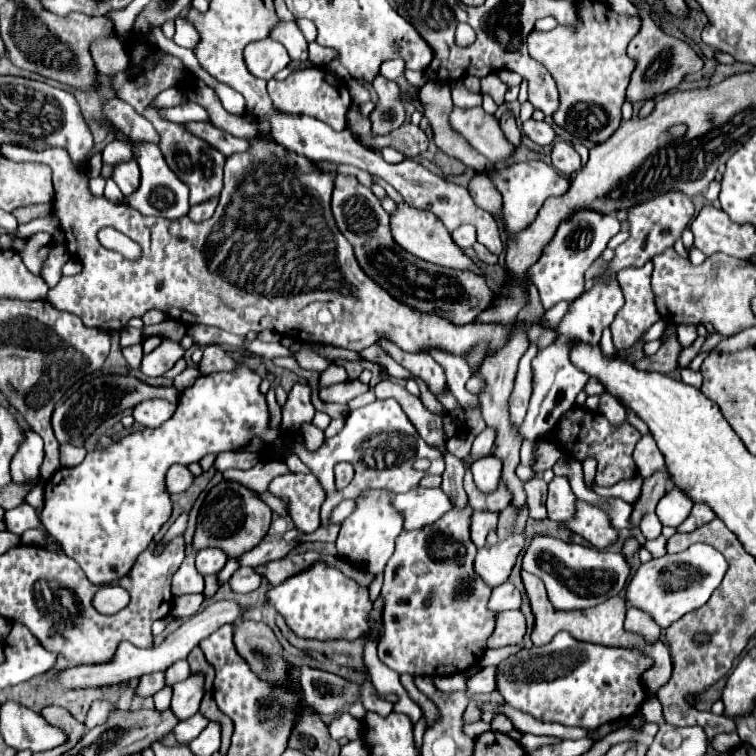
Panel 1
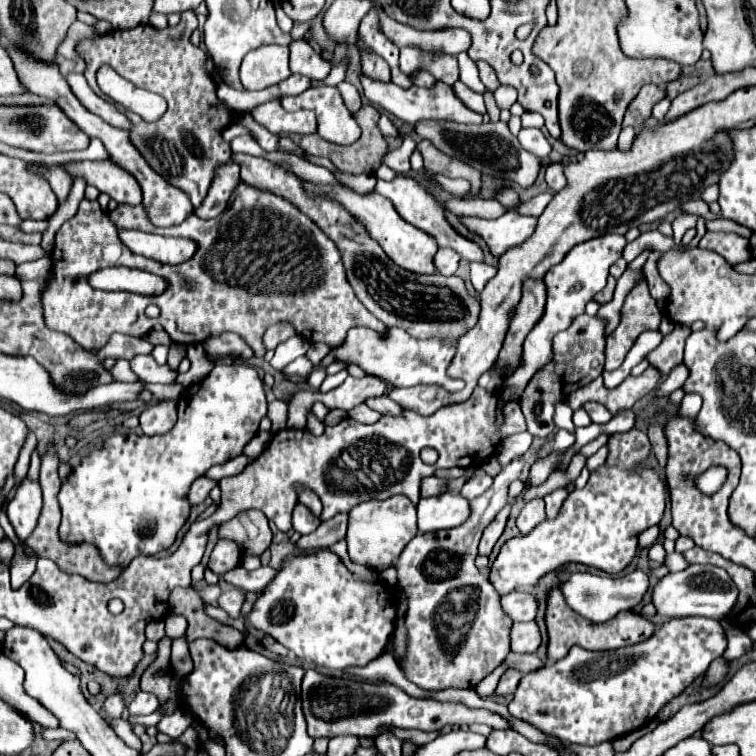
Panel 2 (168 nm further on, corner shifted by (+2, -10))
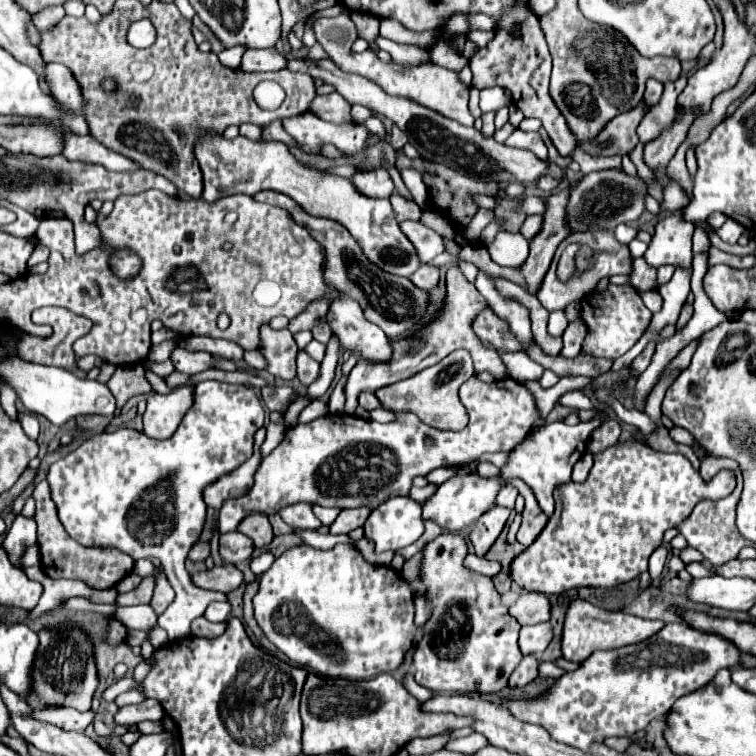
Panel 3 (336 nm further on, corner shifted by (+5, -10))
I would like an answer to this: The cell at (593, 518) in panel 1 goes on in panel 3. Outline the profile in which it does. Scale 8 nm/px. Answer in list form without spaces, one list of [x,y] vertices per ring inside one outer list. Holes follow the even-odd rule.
[[[618,442],[594,456],[594,466],[586,482],[570,482],[556,488],[554,516],[542,534],[510,562],[510,580],[520,588],[540,594],[560,594],[578,586],[614,588],[640,576],[648,568],[648,556],[662,544],[664,530],[682,522],[700,500],[726,498],[734,486],[736,478],[732,470],[720,470],[706,482],[682,454],[656,452],[642,442]]]

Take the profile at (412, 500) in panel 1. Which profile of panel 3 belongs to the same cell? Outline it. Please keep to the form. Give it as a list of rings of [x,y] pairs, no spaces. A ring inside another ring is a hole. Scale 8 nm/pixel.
[[[458,474],[444,484],[438,486],[438,490],[422,502],[422,520],[436,522],[442,530],[464,530],[474,526],[474,522],[494,504],[494,498],[502,484],[494,478],[482,478],[476,474]]]

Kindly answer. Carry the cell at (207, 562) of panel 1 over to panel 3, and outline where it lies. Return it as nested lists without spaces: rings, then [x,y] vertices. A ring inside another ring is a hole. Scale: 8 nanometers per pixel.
[[[228,532],[220,536],[220,558],[224,564],[240,564],[254,552],[254,544],[242,532]]]

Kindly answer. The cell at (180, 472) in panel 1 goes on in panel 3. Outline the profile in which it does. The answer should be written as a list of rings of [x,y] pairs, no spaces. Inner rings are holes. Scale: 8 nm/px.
[[[261,427],[254,435],[254,452],[250,460],[246,460],[242,466],[238,466],[236,470],[220,476],[218,480],[214,480],[212,484],[208,484],[202,492],[204,502],[210,508],[220,510],[222,500],[226,498],[238,498],[242,494],[246,494],[246,490],[250,488],[252,482],[252,474],[258,468],[260,458],[260,446],[264,442],[266,436],[266,427]]]

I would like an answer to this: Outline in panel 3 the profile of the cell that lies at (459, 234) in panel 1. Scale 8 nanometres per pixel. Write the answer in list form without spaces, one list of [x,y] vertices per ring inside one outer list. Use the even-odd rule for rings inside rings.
[[[422,264],[412,276],[410,280],[416,284],[416,286],[424,286],[426,290],[434,288],[440,280],[440,268],[438,266],[432,266],[432,264]]]

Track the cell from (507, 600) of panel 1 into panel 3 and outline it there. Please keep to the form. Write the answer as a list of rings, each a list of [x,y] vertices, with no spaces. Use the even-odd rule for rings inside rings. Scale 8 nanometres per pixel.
[[[524,592],[520,598],[510,606],[510,614],[524,626],[524,624],[538,624],[550,618],[550,600],[538,592]]]

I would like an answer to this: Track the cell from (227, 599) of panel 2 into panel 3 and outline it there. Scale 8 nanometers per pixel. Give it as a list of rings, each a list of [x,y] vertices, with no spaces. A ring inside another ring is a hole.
[[[212,602],[204,616],[210,620],[210,622],[226,622],[226,618],[230,618],[230,612],[232,612],[232,604],[230,602]]]

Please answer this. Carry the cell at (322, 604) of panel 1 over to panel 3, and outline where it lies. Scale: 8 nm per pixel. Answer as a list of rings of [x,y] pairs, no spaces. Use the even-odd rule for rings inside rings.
[[[306,544],[288,548],[274,560],[272,568],[262,574],[260,588],[254,596],[254,614],[266,638],[276,644],[290,662],[334,678],[362,680],[390,672],[400,666],[406,650],[412,648],[418,638],[414,628],[414,600],[402,576],[390,566],[364,562],[350,544],[338,544],[332,550],[318,550]]]

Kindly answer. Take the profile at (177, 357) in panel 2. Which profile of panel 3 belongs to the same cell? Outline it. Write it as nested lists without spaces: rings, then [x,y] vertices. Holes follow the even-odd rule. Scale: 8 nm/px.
[[[168,360],[168,362],[162,362],[162,364],[154,364],[154,362],[152,362],[150,370],[152,370],[154,374],[158,374],[160,378],[168,378],[172,372],[176,372],[176,368],[174,368],[172,360]]]

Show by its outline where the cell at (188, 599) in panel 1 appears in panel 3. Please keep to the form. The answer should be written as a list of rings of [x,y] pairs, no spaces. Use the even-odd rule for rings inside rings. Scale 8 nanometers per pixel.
[[[154,626],[154,630],[150,632],[150,642],[154,648],[162,648],[168,644],[168,636],[166,636],[166,630],[162,630],[160,626]]]

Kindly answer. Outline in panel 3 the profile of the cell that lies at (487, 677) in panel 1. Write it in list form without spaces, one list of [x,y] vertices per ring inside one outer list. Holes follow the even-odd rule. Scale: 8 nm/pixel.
[[[524,656],[520,666],[512,672],[508,686],[516,688],[516,686],[524,686],[528,682],[532,682],[538,676],[538,660],[534,656]]]

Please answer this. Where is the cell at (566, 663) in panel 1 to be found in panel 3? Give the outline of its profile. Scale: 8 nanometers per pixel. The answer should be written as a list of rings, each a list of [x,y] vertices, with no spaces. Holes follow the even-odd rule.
[[[670,622],[658,634],[650,636],[648,640],[616,650],[602,650],[588,656],[578,670],[566,672],[552,682],[552,686],[538,696],[532,698],[518,698],[518,700],[502,700],[498,706],[506,708],[518,720],[532,722],[544,726],[550,736],[558,742],[576,746],[580,750],[590,750],[592,744],[604,742],[610,736],[630,736],[636,730],[646,728],[654,718],[664,716],[670,712],[674,702],[684,694],[698,690],[704,686],[720,668],[732,668],[738,662],[738,648],[716,634],[706,634],[694,630],[684,622]]]

